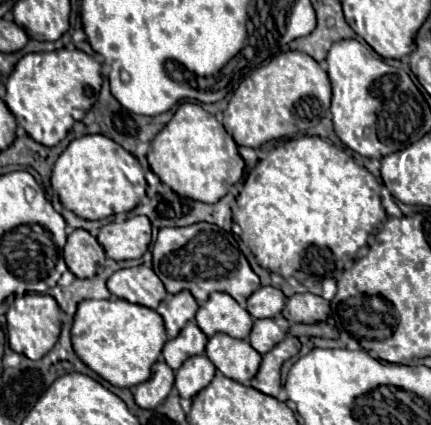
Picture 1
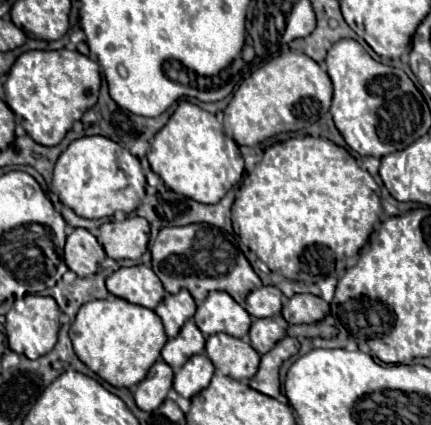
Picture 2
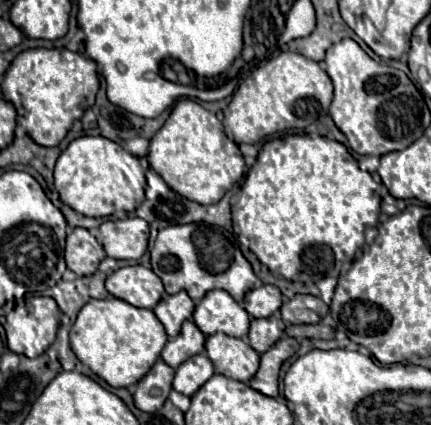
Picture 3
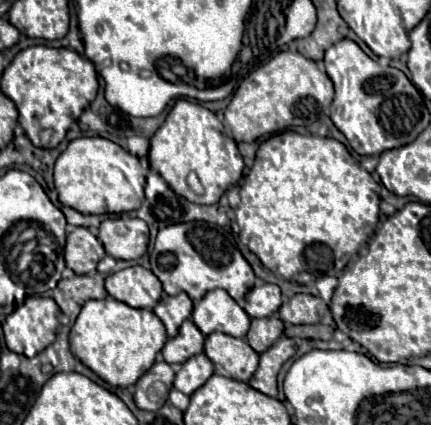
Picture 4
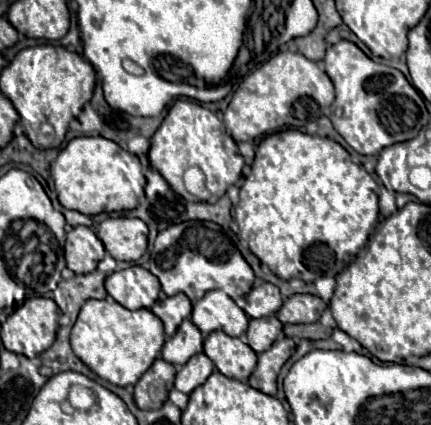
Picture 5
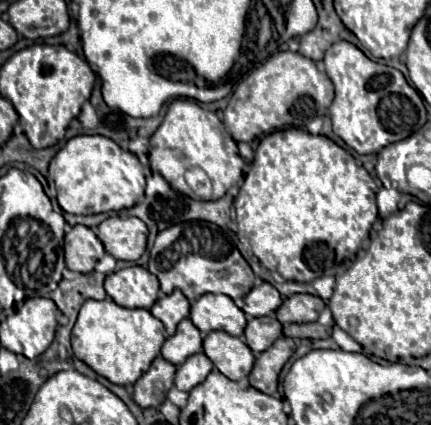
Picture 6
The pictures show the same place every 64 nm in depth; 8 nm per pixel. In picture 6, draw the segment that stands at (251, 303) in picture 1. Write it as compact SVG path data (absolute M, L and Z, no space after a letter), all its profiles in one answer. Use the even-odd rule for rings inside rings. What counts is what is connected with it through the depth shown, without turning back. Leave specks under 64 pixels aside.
M262 282L260 286L254 286L254 288L246 294L246 298L244 298L244 308L242 308L242 310L244 310L248 316L260 318L260 316L270 316L270 314L274 314L280 304L282 304L280 292L278 292L272 284Z

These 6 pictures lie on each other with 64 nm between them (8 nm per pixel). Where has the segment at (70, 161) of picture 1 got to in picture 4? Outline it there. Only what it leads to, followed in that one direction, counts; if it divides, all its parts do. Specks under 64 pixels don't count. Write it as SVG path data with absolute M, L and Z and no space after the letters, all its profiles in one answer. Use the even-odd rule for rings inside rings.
M100 136L76 138L68 144L56 160L54 184L60 202L84 214L130 212L140 208L145 199L146 179L139 158Z

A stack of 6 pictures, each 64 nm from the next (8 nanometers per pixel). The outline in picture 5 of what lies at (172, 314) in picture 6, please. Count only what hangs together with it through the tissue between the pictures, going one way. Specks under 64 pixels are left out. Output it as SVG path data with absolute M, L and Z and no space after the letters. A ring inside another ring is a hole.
M184 294L162 296L162 298L152 306L152 312L164 322L166 336L174 336L176 328L180 326L180 322L190 316L192 304L190 304L188 296L184 296Z

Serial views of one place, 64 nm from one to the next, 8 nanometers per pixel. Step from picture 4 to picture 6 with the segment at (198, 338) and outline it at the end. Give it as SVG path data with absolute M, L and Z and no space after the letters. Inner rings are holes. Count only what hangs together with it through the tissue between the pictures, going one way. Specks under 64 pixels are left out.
M184 318L178 324L176 334L166 338L166 342L162 346L162 356L168 362L180 366L186 362L186 358L190 358L192 354L198 354L198 352L202 352L202 334L188 318Z

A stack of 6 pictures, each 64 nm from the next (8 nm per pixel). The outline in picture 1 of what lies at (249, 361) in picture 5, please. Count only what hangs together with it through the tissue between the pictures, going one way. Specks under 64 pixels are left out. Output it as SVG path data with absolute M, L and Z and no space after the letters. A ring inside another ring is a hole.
M214 334L208 338L206 356L230 380L250 384L260 368L262 356L246 342L228 334Z

